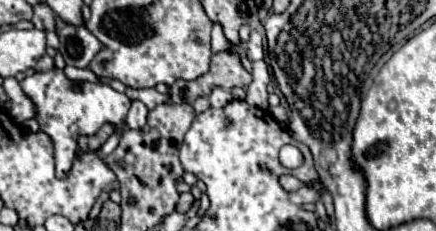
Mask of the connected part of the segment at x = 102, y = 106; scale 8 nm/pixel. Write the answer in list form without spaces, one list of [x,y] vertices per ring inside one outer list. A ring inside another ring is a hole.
[[[51,69],[47,73],[35,73],[21,81],[23,91],[33,99],[37,105],[37,123],[41,131],[45,131],[54,145],[55,171],[57,177],[65,177],[71,169],[73,157],[77,153],[77,137],[79,135],[95,135],[103,123],[121,123],[129,111],[129,97],[125,93],[117,93],[107,83],[87,83],[67,79],[61,69]]]

